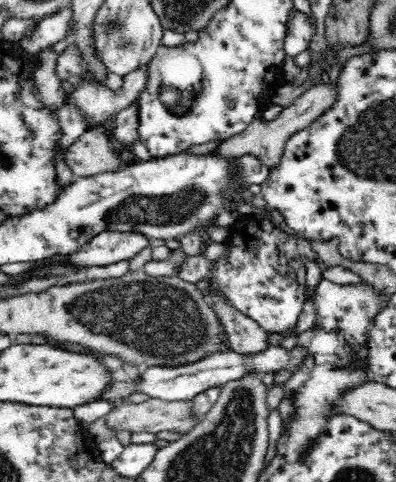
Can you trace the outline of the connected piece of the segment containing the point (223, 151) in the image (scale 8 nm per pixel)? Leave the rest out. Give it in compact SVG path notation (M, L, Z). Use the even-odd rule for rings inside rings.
M325 77L324 80L317 83L317 86L311 87L297 97L288 107L282 108L274 120L256 118L256 121L252 121L242 133L237 133L235 136L219 141L209 153L218 155L220 158L240 157L248 153L260 159L269 168L274 167L280 161L280 155L284 151L284 145L286 145L288 137L297 131L306 129L312 121L318 119L334 103L335 99L335 81L332 78Z

